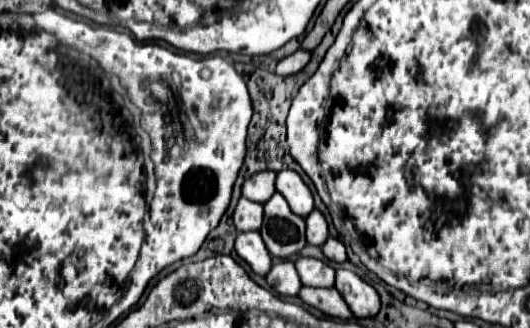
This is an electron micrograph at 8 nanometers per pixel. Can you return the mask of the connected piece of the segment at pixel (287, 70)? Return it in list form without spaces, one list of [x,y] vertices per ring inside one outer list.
[[[296,50],[296,54],[290,54],[278,62],[276,74],[278,76],[292,76],[292,74],[300,72],[308,64],[308,60],[310,60],[310,52]]]

